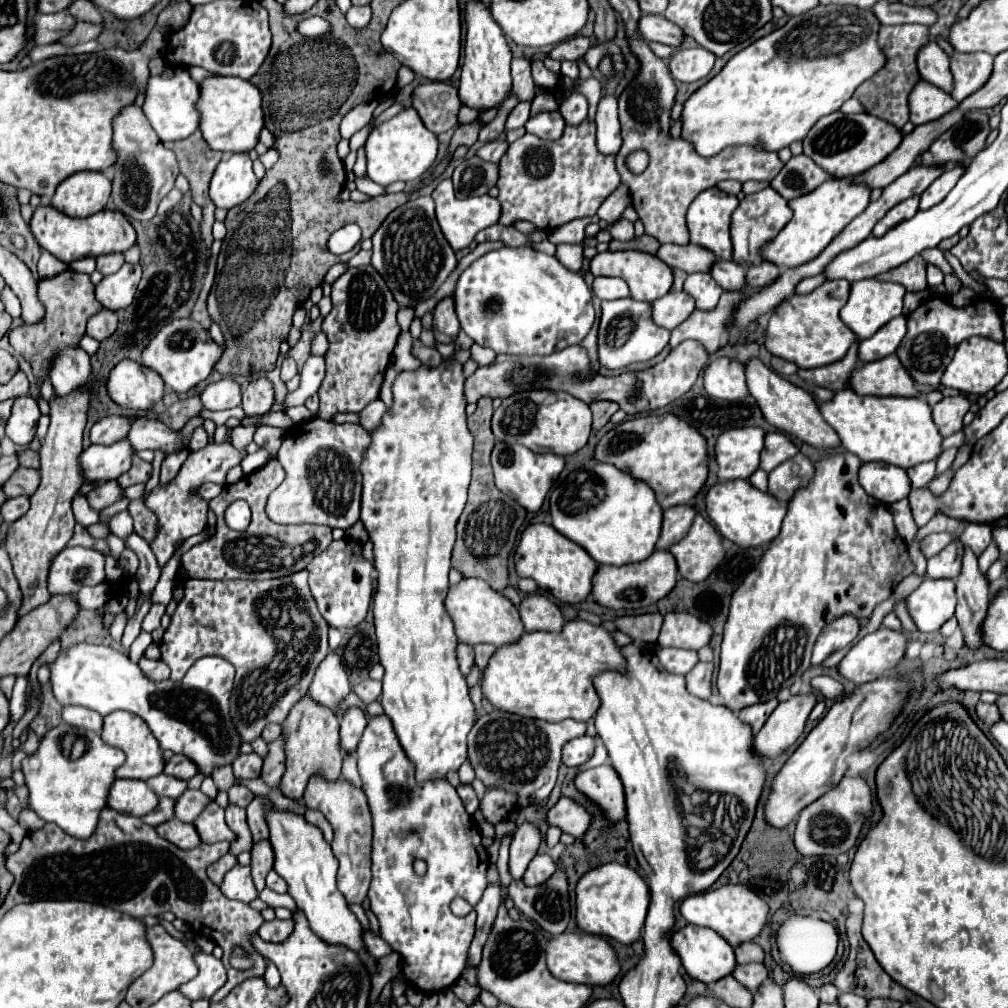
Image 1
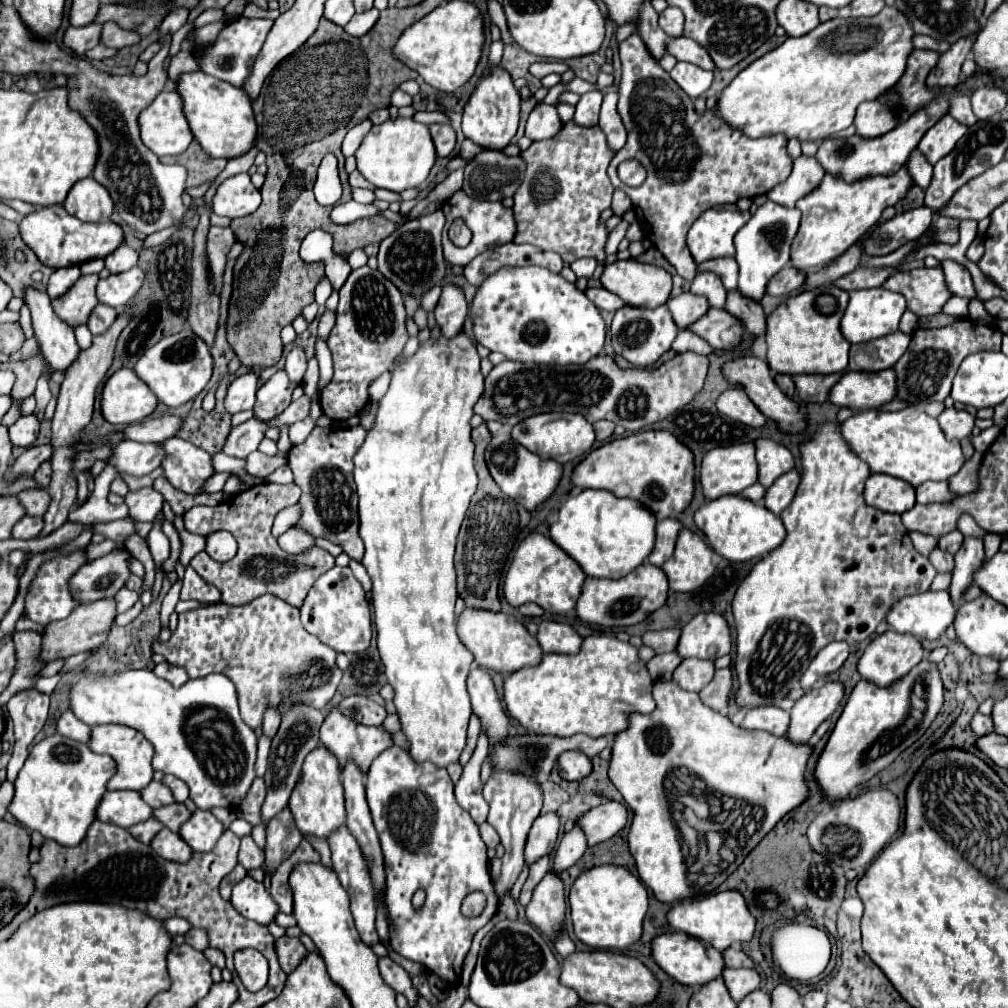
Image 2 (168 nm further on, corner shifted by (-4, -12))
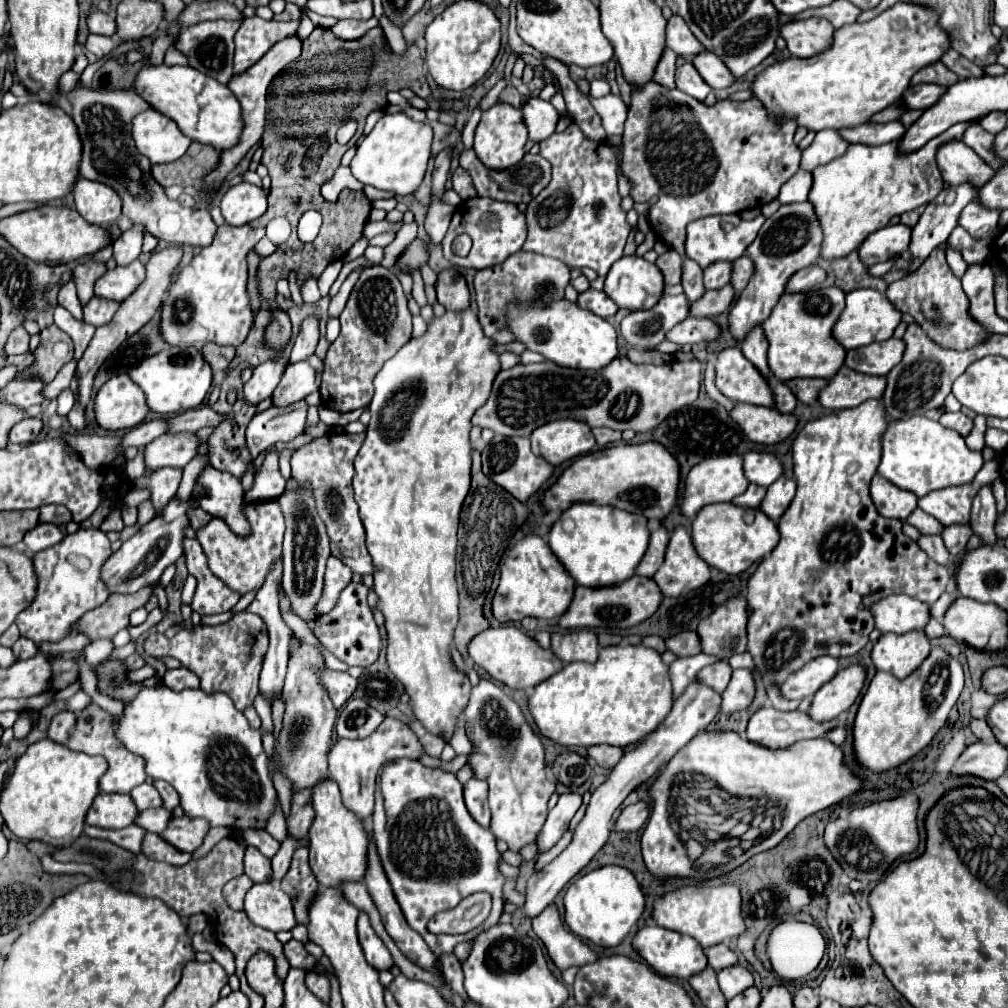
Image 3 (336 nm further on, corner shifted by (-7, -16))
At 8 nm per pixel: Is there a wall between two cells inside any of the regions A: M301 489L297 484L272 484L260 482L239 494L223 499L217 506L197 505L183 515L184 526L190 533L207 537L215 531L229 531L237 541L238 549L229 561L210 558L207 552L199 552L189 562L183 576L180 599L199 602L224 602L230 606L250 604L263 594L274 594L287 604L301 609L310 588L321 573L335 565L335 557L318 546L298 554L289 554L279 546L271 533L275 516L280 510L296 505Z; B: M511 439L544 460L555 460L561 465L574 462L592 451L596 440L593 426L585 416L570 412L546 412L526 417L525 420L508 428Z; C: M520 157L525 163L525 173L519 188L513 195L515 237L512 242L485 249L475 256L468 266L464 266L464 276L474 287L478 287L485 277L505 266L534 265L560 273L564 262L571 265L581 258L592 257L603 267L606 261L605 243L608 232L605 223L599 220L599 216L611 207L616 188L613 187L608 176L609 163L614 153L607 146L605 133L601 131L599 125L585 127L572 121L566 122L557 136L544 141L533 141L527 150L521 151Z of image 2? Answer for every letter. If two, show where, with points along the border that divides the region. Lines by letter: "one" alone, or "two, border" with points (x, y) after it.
A: two, border (189, 567), (192, 567), (216, 589), (220, 594), (221, 600)
B: one
C: two, border (512, 242), (532, 243), (545, 250), (554, 251), (564, 261)

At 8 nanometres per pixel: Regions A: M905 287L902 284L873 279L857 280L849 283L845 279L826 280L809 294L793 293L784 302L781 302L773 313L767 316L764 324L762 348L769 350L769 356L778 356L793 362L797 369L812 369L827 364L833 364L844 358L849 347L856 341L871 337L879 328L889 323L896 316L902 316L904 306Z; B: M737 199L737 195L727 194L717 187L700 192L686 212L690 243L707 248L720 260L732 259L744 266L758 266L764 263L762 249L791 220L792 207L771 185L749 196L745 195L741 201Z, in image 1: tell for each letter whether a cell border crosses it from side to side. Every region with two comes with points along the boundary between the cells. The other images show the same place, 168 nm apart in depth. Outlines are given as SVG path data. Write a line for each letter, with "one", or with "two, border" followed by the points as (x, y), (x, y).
A: two, border (851, 283), (846, 302), (839, 310), (839, 318), (858, 340)
B: two, border (740, 201), (730, 215), (729, 234), (732, 245), (732, 258)

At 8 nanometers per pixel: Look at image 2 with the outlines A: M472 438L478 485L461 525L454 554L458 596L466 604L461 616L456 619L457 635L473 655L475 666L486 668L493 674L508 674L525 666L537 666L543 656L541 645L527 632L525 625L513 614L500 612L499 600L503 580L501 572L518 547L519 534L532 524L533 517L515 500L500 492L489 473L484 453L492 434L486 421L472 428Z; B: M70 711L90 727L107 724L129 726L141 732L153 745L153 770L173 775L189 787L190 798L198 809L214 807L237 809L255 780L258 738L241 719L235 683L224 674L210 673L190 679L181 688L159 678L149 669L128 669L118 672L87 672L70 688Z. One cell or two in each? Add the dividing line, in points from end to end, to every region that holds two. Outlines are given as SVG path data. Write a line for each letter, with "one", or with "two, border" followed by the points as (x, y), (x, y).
A: two, border (466, 607), (483, 608), (499, 611)
B: one

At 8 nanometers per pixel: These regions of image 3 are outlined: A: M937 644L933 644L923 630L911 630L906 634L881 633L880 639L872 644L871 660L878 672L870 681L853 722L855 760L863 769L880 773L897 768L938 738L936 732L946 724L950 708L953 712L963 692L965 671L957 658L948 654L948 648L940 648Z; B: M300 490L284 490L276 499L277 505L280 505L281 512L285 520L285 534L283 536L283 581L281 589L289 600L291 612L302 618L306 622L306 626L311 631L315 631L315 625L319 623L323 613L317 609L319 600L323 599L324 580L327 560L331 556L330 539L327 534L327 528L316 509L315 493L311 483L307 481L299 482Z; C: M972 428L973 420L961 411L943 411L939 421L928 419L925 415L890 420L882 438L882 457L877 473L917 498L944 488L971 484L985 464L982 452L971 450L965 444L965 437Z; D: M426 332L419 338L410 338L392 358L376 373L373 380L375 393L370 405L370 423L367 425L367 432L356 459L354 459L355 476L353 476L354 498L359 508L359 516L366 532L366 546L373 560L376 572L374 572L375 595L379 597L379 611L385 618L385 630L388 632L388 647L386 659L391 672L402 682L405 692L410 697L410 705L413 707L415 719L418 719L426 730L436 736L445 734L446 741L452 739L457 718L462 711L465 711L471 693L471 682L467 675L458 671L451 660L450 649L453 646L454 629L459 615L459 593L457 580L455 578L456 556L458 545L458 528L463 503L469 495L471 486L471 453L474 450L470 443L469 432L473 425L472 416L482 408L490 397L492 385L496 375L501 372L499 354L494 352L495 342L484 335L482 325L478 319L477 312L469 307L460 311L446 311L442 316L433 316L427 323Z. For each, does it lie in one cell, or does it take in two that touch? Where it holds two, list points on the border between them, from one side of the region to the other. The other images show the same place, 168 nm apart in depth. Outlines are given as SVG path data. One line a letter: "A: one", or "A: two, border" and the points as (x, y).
A: two, border (934, 644), (930, 648), (929, 654), (903, 678), (899, 678), (889, 671), (878, 671)
B: one
C: two, border (938, 421), (951, 428), (964, 437)
D: one

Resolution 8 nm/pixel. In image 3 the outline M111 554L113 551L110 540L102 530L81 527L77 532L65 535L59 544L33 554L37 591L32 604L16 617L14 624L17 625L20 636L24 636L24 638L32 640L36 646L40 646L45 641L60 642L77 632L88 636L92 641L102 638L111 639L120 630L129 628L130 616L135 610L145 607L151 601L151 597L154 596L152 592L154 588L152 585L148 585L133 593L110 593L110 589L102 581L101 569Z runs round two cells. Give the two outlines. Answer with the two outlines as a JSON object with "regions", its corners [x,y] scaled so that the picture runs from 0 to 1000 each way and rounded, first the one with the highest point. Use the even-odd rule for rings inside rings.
{"regions":[[[[80,523],[76,528],[64,531],[59,540],[33,550],[37,586],[32,599],[16,612],[14,619],[20,631],[40,641],[42,637],[60,637],[76,628],[76,619],[83,609],[103,599],[110,590],[100,572],[102,560],[110,550],[109,536],[101,526]]],[[[147,580],[132,588],[110,588],[103,599],[83,609],[76,619],[77,627],[91,636],[113,633],[116,627],[128,623],[131,608],[150,596],[152,585],[152,581]]]]}

